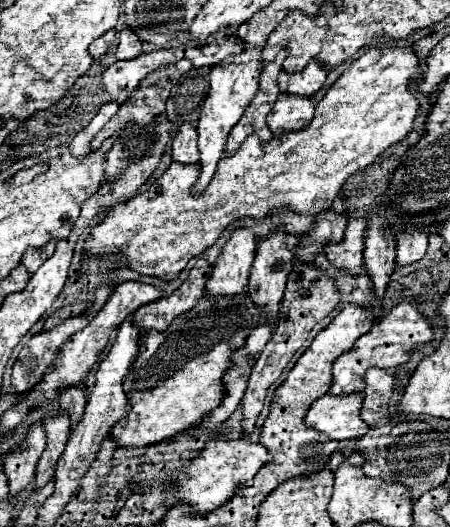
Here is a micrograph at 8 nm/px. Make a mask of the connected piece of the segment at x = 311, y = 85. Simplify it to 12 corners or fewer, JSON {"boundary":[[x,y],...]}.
{"boundary":[[318,61],[306,65],[298,77],[280,73],[284,95],[312,97],[326,81]]}

